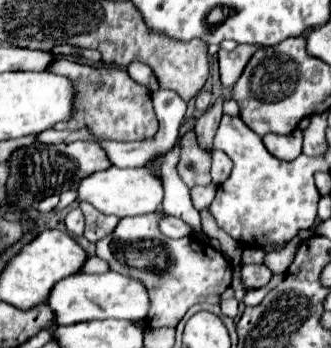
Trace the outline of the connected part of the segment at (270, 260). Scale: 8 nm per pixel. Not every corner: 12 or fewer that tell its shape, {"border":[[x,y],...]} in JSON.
{"border":[[299,238],[285,250],[265,254],[265,264],[273,274],[283,274],[289,268]]}

